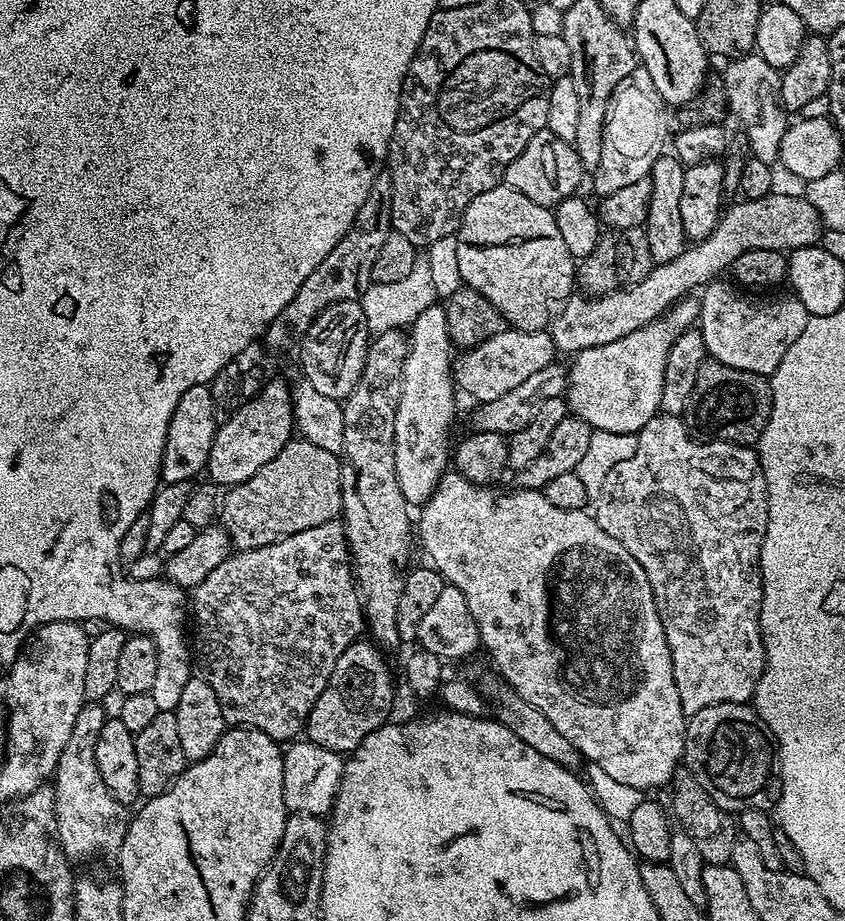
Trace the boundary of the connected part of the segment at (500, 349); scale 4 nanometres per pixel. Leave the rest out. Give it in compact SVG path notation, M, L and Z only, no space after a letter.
M505 330L486 338L481 344L461 351L454 360L454 383L461 393L473 396L476 402L494 402L502 394L522 386L526 378L557 359L558 349L547 331L521 332Z

